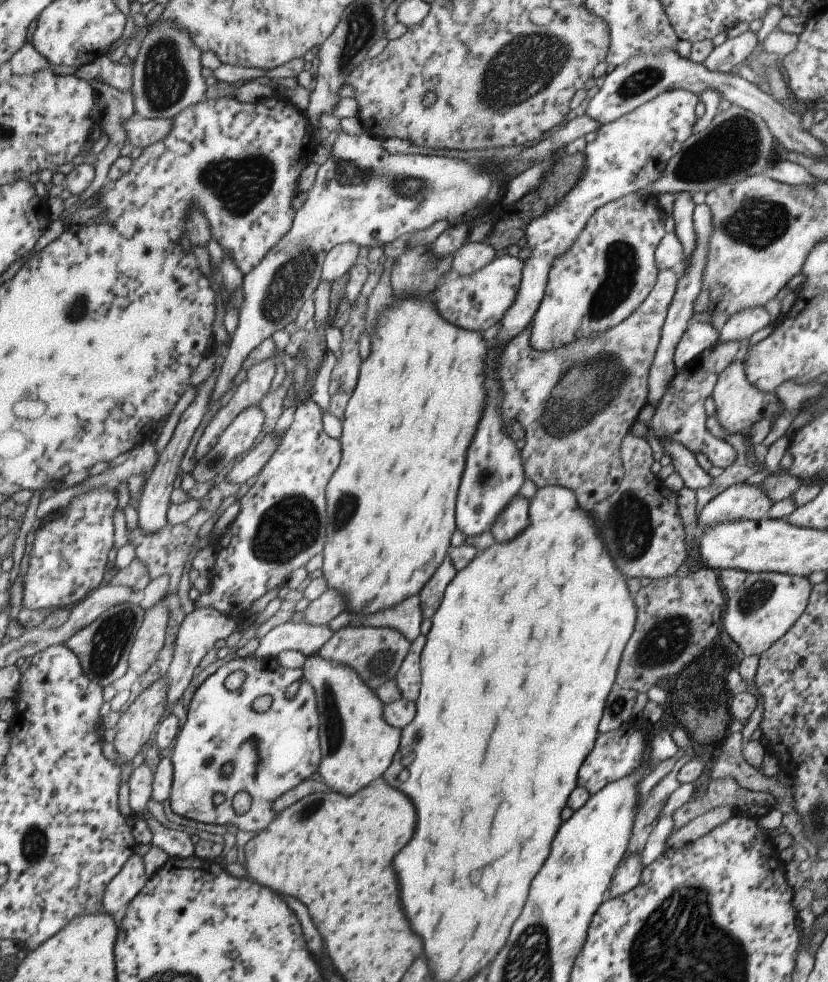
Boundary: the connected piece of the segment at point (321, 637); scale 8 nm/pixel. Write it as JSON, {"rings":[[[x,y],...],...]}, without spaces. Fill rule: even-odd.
{"rings":[[[303,621],[284,623],[263,635],[258,649],[252,655],[272,660],[284,650],[294,650],[302,652],[305,657],[310,656],[317,654],[334,633],[328,625],[310,626]]]}

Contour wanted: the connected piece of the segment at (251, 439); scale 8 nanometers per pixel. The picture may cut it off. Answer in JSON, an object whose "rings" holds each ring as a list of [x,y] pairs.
{"rings":[[[260,403],[242,410],[234,418],[234,422],[220,434],[216,446],[212,446],[202,460],[197,460],[191,472],[196,484],[213,480],[225,472],[226,466],[234,462],[236,457],[250,450],[262,432],[263,423],[264,411]]]}

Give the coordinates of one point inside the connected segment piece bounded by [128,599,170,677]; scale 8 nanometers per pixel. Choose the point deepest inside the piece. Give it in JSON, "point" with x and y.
{"point":[149,640]}

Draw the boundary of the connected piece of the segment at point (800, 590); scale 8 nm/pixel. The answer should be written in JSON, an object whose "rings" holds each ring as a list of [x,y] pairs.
{"rings":[[[775,572],[747,573],[738,590],[726,597],[722,630],[726,630],[726,634],[738,644],[744,656],[760,656],[800,618],[806,610],[812,588],[808,577],[792,577]]]}

